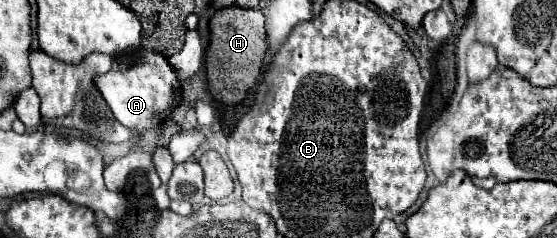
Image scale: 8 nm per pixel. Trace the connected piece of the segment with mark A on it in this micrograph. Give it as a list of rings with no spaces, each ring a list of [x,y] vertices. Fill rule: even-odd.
[[[140,49],[138,51],[138,59],[136,65],[130,67],[126,73],[118,73],[118,71],[108,71],[100,77],[96,77],[96,85],[102,93],[102,97],[106,99],[108,107],[112,109],[114,117],[134,133],[134,147],[128,151],[128,155],[114,159],[106,169],[104,169],[104,181],[106,187],[110,191],[120,191],[124,187],[126,177],[132,171],[150,171],[154,169],[154,151],[158,141],[162,139],[162,131],[164,131],[164,115],[172,113],[178,105],[176,97],[180,95],[178,91],[178,75],[176,71],[170,67],[168,59],[162,53],[156,51],[146,51]]]

